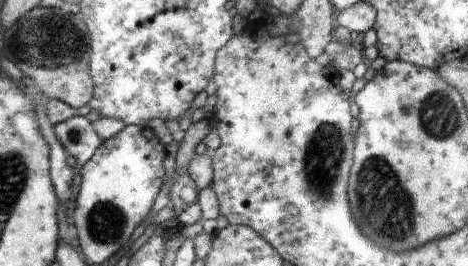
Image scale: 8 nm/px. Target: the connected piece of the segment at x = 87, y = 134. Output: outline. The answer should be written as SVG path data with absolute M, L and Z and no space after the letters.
M74 116L54 124L53 131L61 147L68 155L75 157L74 168L77 173L105 141L85 116Z

